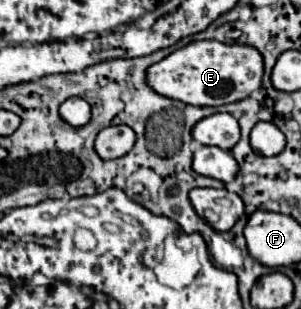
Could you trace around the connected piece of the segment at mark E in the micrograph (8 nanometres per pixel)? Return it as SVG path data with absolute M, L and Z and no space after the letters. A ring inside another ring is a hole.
M217 40L191 42L147 70L147 84L167 96L193 106L221 106L239 102L261 88L263 56L247 44L221 44Z

